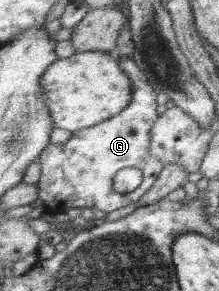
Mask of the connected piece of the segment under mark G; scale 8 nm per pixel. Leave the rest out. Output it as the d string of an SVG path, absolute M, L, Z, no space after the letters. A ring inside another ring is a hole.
M132 56L120 57L120 60L124 72L134 82L133 99L128 108L98 126L73 133L74 138L66 144L51 144L40 157L42 176L38 185L46 212L65 214L70 208L91 208L97 214L114 212L143 200L165 169L166 164L152 155L152 131L161 115L158 112L158 92ZM124 168L143 170L145 179L138 190L118 192L115 189L114 179Z

